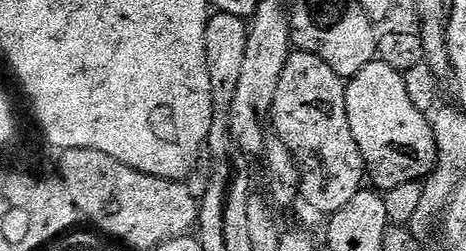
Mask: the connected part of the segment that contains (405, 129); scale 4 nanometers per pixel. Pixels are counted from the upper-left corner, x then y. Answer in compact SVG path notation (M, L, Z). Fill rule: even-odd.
M377 60L369 62L357 76L346 82L346 107L348 124L352 128L352 136L356 136L369 181L374 181L371 183L379 191L387 192L409 182L421 183L433 172L437 164L437 148L431 119L422 114L416 104L412 104L408 88L404 88L404 77L399 71Z

